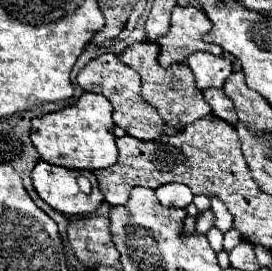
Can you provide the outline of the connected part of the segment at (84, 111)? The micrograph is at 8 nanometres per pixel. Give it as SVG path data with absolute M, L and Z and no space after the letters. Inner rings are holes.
M82 93L76 105L34 117L30 137L46 163L72 167L78 171L96 171L114 165L118 159L118 147L114 143L116 137L112 129L112 103L104 95Z

